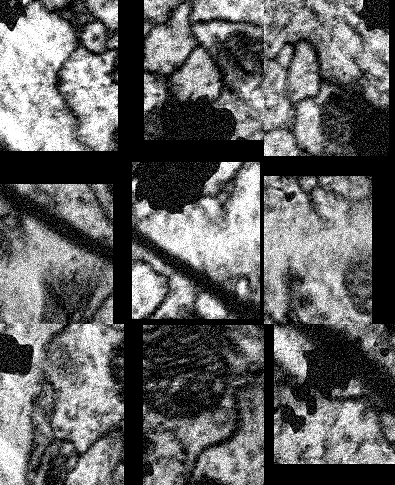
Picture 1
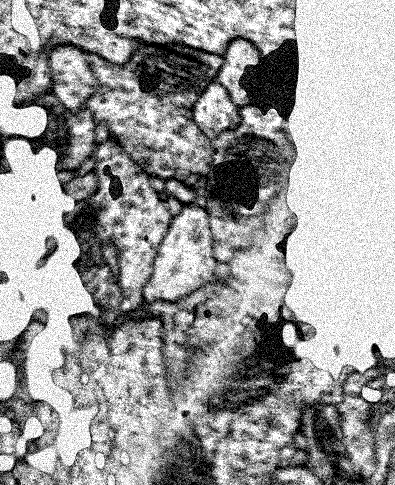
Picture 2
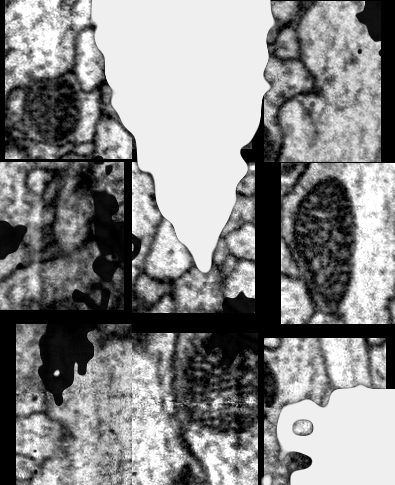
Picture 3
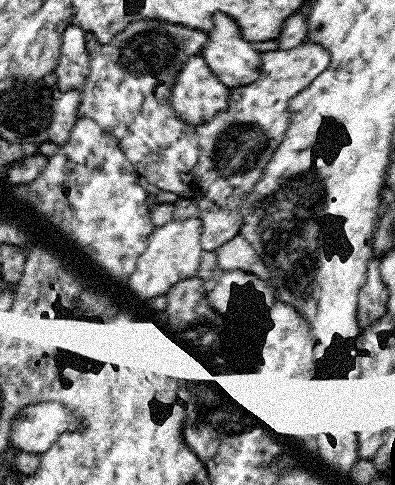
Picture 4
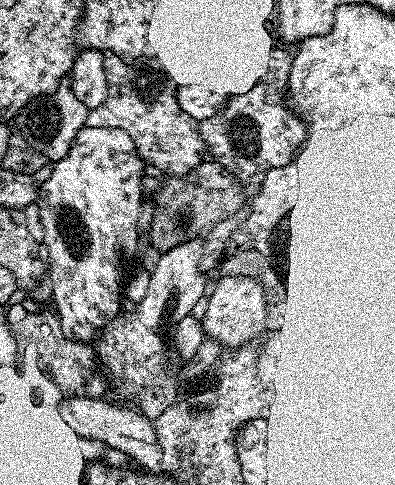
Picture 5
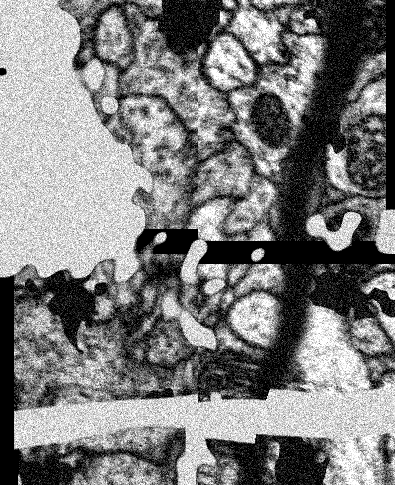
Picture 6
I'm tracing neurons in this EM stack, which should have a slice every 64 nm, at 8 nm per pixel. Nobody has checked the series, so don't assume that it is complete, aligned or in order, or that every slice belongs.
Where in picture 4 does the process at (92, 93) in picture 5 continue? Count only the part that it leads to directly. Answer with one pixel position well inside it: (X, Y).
(74, 66)

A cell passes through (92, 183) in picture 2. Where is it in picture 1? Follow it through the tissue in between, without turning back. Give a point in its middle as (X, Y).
(332, 209)

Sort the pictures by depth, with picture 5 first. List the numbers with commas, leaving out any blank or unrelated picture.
5, 6, 1, 4, 3, 2

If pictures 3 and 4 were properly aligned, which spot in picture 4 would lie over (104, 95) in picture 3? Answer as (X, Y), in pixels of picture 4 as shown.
(83, 92)

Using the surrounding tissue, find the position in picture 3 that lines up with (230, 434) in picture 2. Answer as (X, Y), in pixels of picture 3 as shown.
(233, 455)

